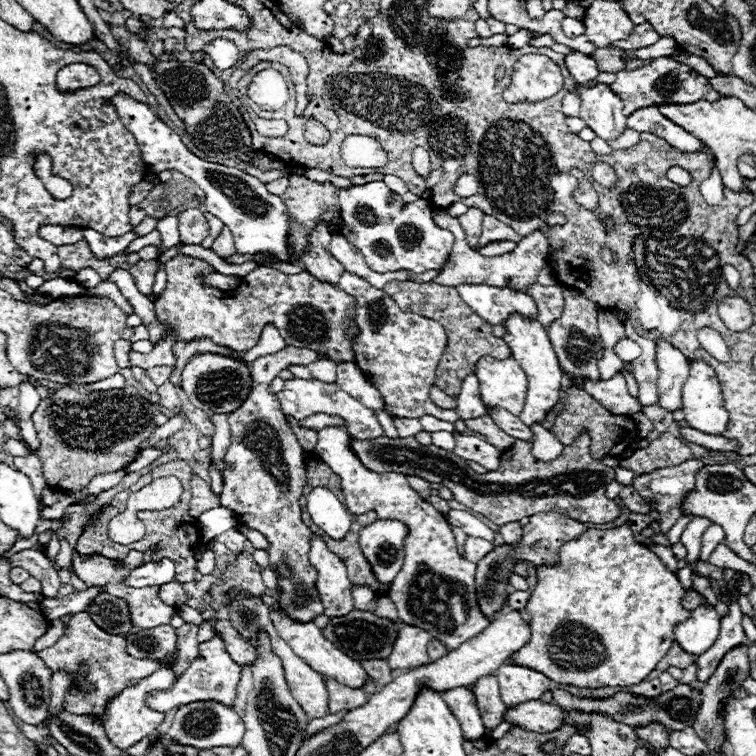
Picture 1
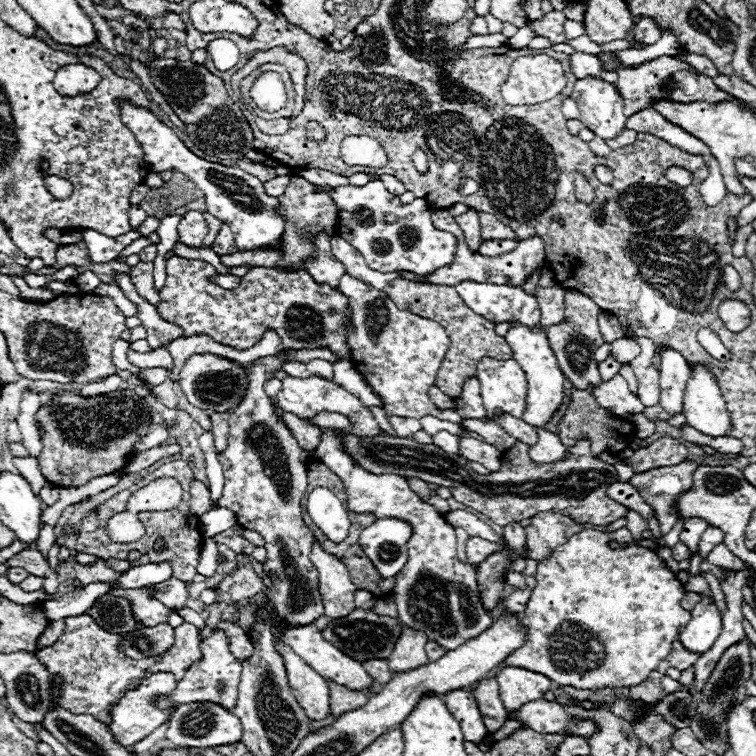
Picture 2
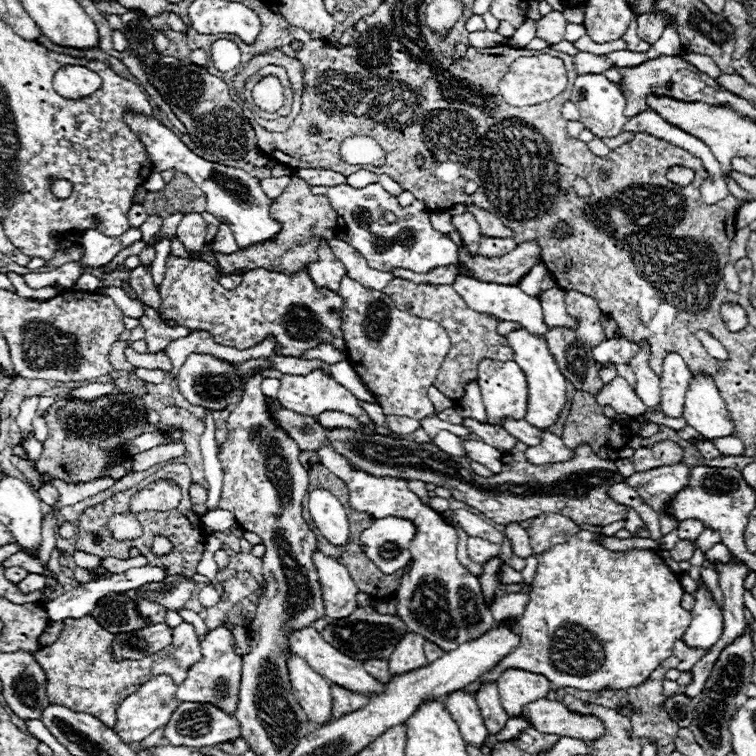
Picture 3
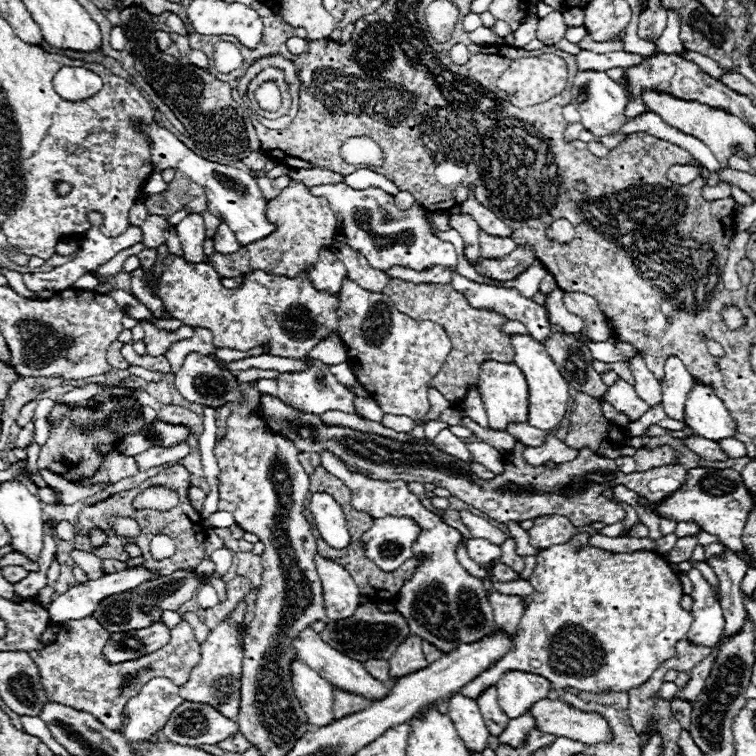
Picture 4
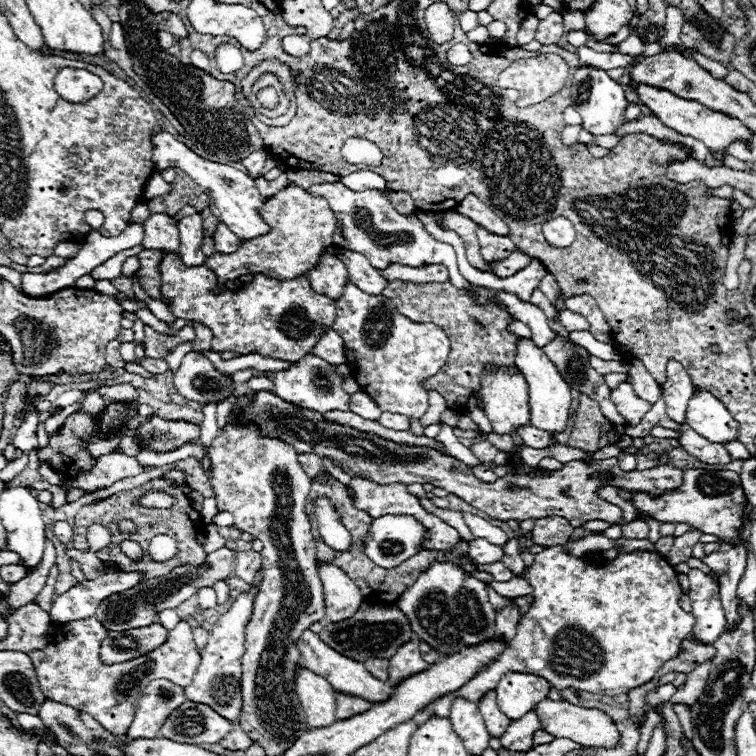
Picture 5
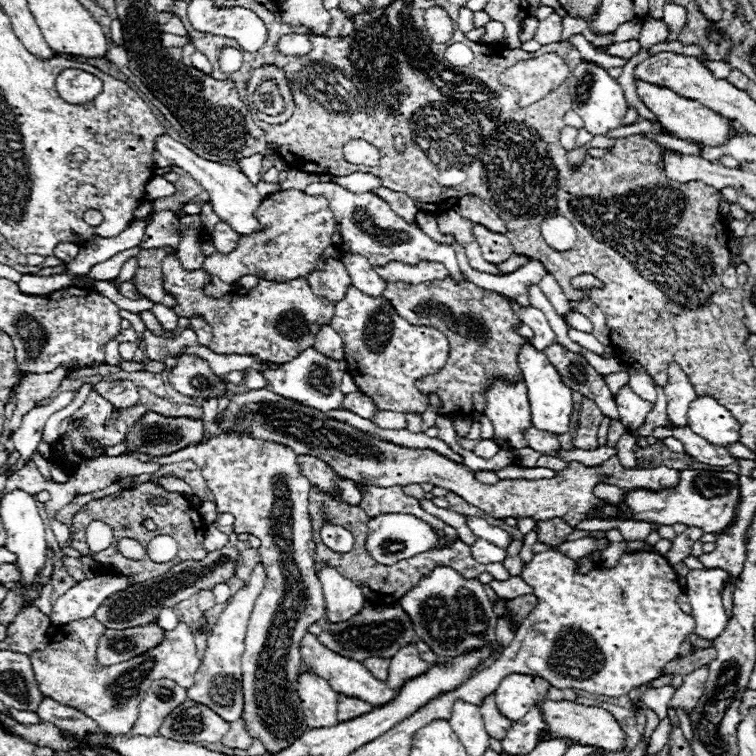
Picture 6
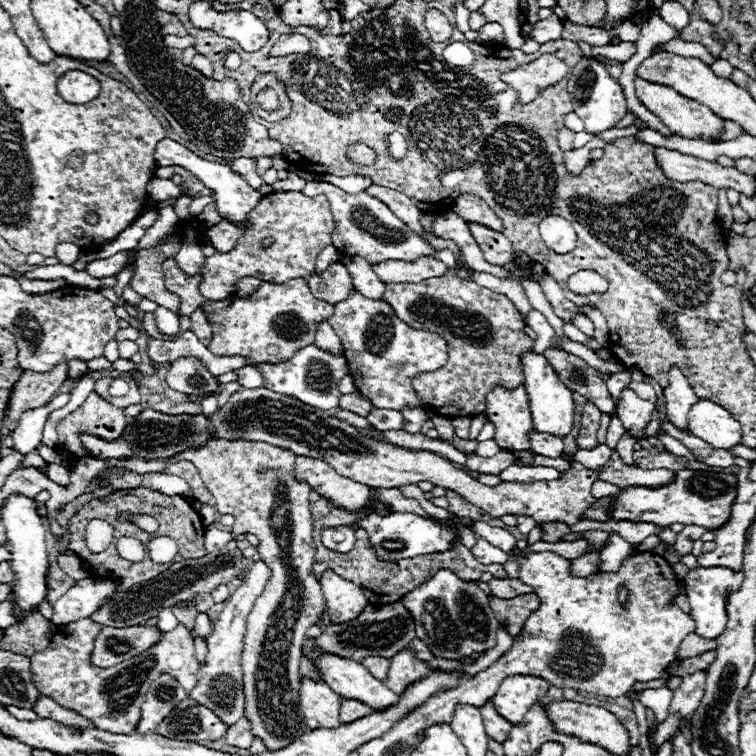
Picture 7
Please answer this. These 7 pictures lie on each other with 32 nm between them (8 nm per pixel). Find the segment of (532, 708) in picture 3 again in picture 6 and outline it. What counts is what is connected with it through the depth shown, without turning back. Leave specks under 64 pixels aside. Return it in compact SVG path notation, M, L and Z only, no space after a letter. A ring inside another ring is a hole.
M546 700L546 702L540 702L540 708L550 726L550 732L556 736L568 736L572 740L578 740L580 744L598 746L604 750L622 750L624 748L626 734L624 734L622 726L616 722L616 718L604 708L584 706L584 704L576 704L576 702L568 702L568 700L560 700L560 702Z

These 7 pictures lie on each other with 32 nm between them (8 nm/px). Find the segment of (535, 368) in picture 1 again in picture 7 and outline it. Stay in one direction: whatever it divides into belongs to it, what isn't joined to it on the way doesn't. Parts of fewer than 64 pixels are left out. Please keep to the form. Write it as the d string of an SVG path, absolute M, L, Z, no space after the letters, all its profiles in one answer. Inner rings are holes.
M526 352L522 356L522 372L524 372L524 388L530 398L530 412L534 420L534 428L538 432L546 432L552 436L568 436L576 422L576 408L572 400L572 392L558 380L552 366L546 362L544 356L536 356L532 352Z

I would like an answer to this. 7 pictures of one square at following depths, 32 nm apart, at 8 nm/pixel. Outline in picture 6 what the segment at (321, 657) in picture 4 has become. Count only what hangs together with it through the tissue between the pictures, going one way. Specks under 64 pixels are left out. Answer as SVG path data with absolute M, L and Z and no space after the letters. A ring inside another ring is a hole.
M306 634L302 638L302 646L300 646L300 652L302 652L302 660L306 664L310 664L310 668L320 674L330 686L332 690L336 690L338 694L352 694L352 698L364 698L364 702L372 702L372 706L384 706L388 702L392 702L396 698L396 692L392 688L386 686L386 682L382 680L376 680L366 668L362 662L356 662L356 660L350 660L350 658L344 658L328 648L324 648L316 636L312 634Z

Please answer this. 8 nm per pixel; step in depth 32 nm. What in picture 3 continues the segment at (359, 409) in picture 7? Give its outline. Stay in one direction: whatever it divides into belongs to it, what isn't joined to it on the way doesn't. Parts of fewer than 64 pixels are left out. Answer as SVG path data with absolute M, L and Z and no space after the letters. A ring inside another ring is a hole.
M358 400L358 402L360 402L360 408L370 416L370 420L374 420L376 424L380 424L380 426L386 428L386 424L384 424L384 412L382 412L382 408L378 404L368 404L368 402L362 402L362 400Z

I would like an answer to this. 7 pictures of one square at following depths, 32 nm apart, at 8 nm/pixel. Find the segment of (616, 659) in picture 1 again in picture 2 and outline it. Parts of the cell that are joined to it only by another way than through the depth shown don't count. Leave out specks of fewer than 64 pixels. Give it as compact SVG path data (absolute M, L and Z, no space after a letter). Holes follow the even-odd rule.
M620 528L610 534L582 530L566 544L554 548L550 556L540 560L536 586L522 616L526 642L500 664L502 668L520 666L526 670L536 670L556 686L574 686L580 690L630 688L644 682L650 672L656 670L660 660L670 654L672 642L678 640L682 626L690 622L690 612L680 606L686 592L684 586L654 550L640 546L612 550L608 548L608 540L632 542L632 534L628 528Z

